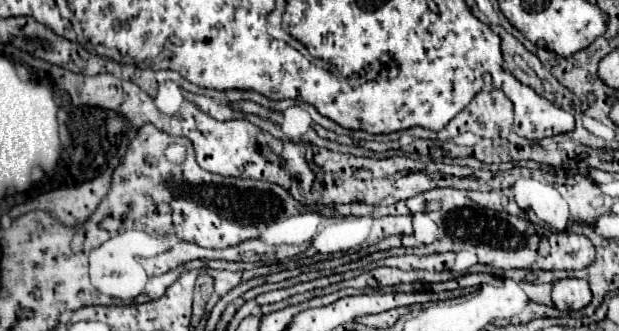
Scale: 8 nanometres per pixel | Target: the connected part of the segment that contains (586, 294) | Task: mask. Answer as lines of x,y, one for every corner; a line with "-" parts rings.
565,278
553,284
553,304
557,310
581,310
591,302
591,290
585,280

